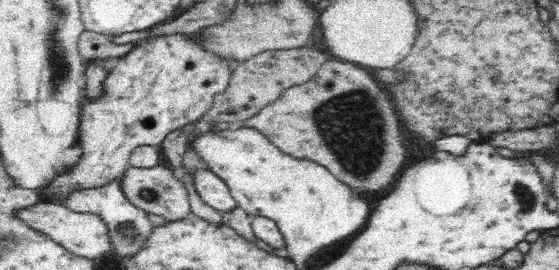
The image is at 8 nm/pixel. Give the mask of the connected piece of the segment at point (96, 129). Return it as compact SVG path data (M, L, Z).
M173 35L173 37L157 37L157 39L147 39L145 43L141 43L137 47L133 47L129 53L125 54L118 61L117 65L110 69L105 77L98 83L98 92L92 97L83 100L81 104L80 111L80 126L78 129L79 139L81 146L83 146L83 157L75 165L76 171L73 171L71 175L67 177L59 177L49 185L49 187L43 187L41 189L43 195L47 197L56 196L59 190L62 190L69 182L77 182L79 184L89 184L89 186L99 187L103 184L109 183L116 175L126 172L130 165L128 163L129 156L135 147L137 146L155 146L160 145L160 143L173 131L181 129L184 125L189 125L192 121L195 121L202 113L208 110L210 106L212 97L214 93L219 93L227 87L227 82L231 71L229 71L227 61L222 61L222 59L217 59L213 57L210 53L204 53L192 43L192 39L187 35Z

